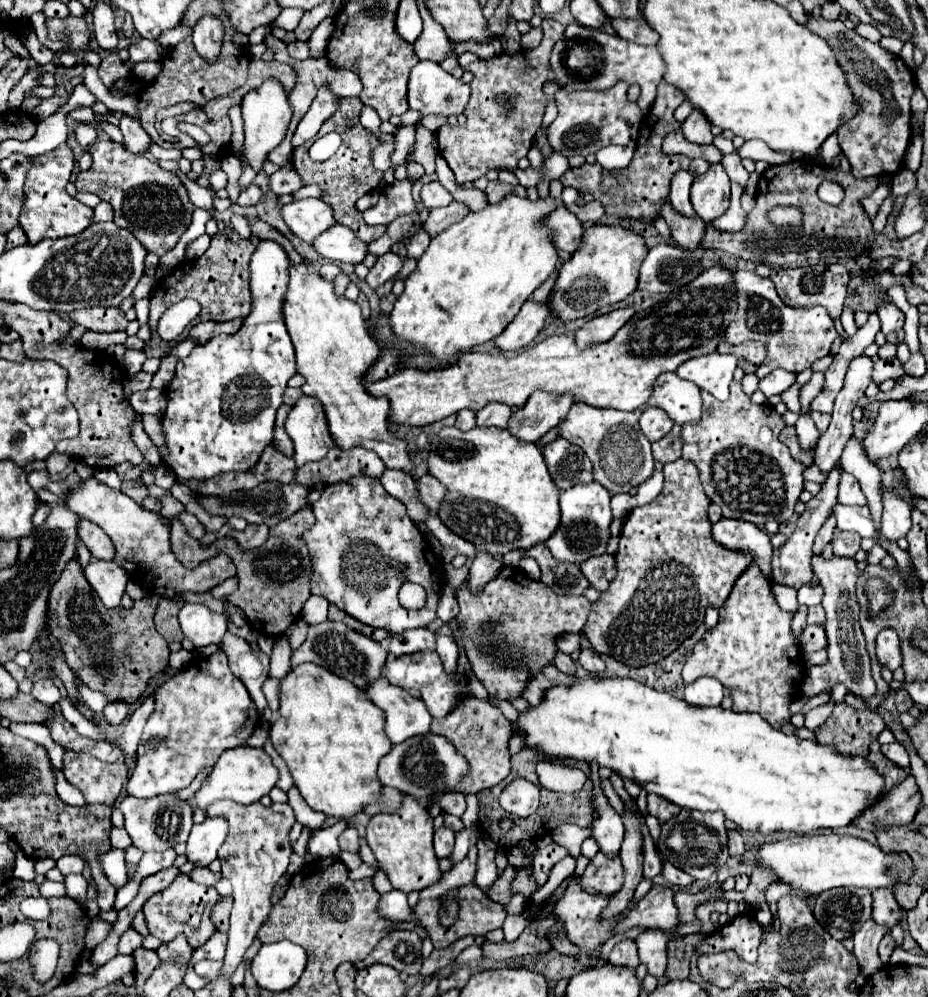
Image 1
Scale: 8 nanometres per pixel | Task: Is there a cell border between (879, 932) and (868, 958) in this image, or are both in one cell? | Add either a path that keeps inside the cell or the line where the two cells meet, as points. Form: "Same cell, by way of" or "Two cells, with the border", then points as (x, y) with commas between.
Same cell, by way of (874, 945)

